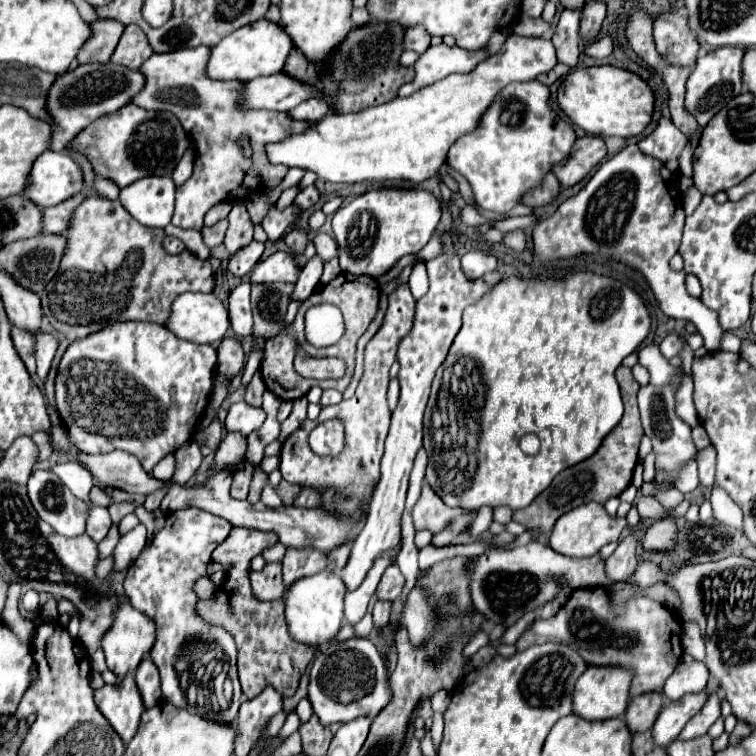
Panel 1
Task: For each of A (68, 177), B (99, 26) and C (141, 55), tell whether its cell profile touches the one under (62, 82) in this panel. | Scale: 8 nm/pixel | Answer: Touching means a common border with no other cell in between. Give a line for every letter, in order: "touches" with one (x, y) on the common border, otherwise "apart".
A: touches (57, 151)
B: touches (94, 62)
C: touches (123, 66)

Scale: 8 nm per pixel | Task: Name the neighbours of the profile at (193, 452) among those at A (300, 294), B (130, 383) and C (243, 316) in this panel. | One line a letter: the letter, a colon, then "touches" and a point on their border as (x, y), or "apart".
A: apart
B: touches (183, 443)
C: apart

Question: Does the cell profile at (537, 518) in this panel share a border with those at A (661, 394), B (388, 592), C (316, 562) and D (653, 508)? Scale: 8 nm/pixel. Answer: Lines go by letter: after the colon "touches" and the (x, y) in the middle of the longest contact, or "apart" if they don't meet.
A: touches (639, 411)
B: apart
C: apart
D: apart

